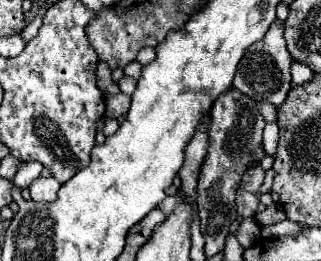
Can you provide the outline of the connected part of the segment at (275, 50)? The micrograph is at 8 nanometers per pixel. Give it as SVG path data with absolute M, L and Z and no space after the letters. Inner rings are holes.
M274 20L272 26L268 28L264 40L258 40L258 44L252 44L244 58L238 64L236 76L234 76L234 86L246 94L252 96L254 100L268 100L274 106L280 106L286 100L286 94L292 88L292 78L290 78L290 64L292 56L286 48L284 40L284 24L280 20Z

